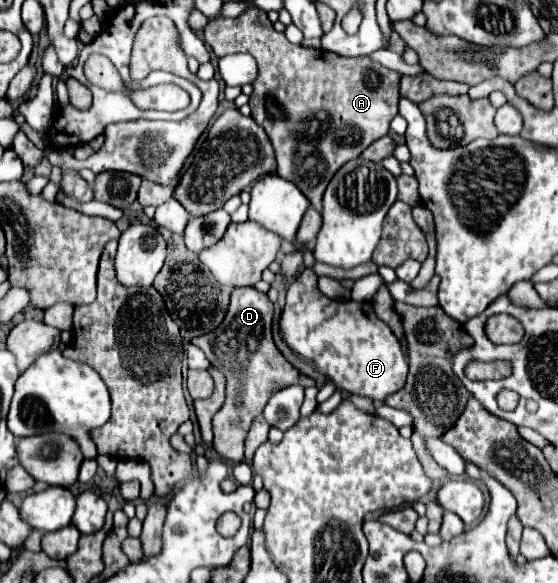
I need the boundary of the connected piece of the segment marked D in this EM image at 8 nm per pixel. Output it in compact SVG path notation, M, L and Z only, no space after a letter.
M240 287L230 295L224 323L220 323L216 331L192 339L192 343L204 351L212 367L226 375L226 401L224 407L214 415L214 449L222 459L234 463L244 459L244 439L248 435L250 423L258 413L264 411L272 393L300 383L300 371L294 369L274 345L270 329L272 313L274 305L266 293L260 293L254 287Z

